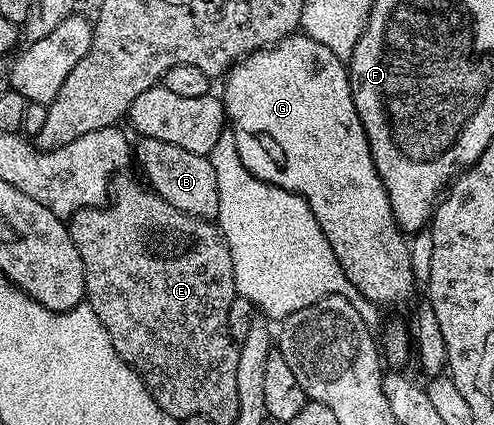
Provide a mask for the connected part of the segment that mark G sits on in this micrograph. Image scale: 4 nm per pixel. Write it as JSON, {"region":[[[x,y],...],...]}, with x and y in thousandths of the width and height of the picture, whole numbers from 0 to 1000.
{"region":[[[591,80],[569,89],[559,104],[543,113],[522,113],[506,122],[502,132],[470,151],[457,172],[460,200],[447,214],[447,233],[455,256],[457,280],[464,285],[464,306],[476,318],[480,334],[480,362],[488,381],[520,419],[545,428],[563,442],[585,447],[601,456],[634,494],[634,513],[650,532],[658,560],[666,560],[666,579],[674,579],[674,598],[682,598],[682,616],[690,616],[690,635],[723,673],[723,682],[747,713],[781,729],[791,715],[816,715],[832,694],[842,694],[836,635],[830,626],[830,579],[826,558],[814,536],[800,522],[800,506],[787,485],[787,461],[771,419],[763,409],[763,391],[755,391],[755,362],[747,353],[747,325],[739,325],[739,306],[731,296],[731,278],[723,268],[723,249],[715,249],[715,221],[711,219],[711,184],[704,153],[696,134],[674,127],[666,108],[650,108],[650,99],[638,99],[634,89],[611,80]]]}

